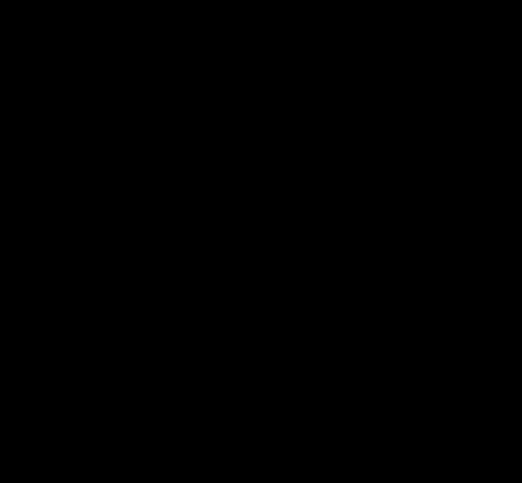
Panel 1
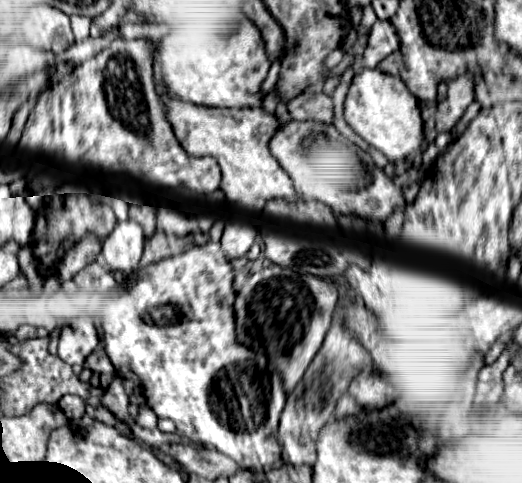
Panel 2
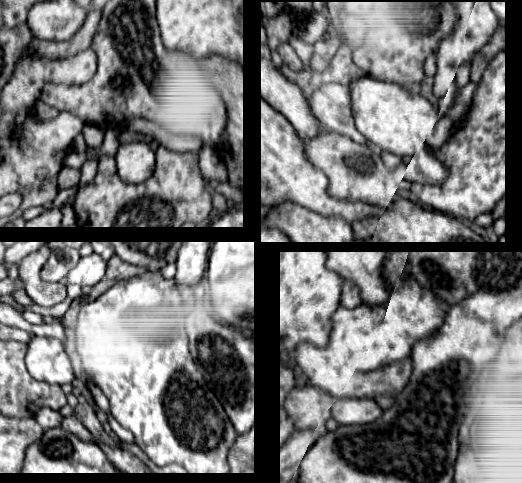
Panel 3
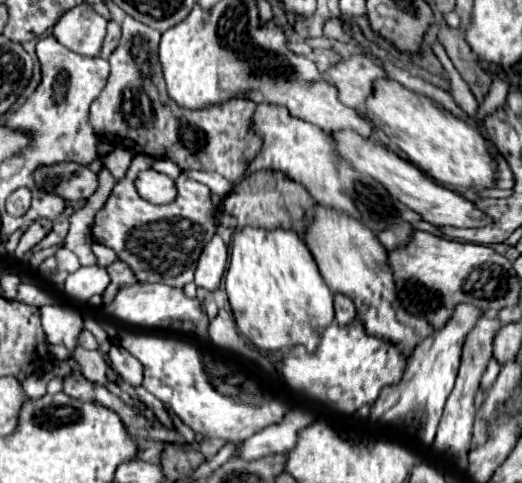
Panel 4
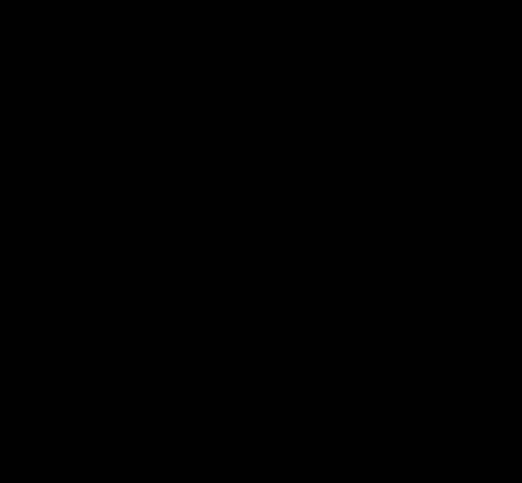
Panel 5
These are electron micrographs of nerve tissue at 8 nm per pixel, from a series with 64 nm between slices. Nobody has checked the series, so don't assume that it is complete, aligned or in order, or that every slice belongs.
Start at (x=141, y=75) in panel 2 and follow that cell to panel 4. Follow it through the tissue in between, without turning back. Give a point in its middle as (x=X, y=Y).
(x=136, y=114)

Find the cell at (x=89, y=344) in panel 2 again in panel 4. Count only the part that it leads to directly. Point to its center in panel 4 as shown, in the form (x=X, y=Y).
(x=62, y=324)

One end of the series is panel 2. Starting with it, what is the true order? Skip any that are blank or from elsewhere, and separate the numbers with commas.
2, 3, 4

